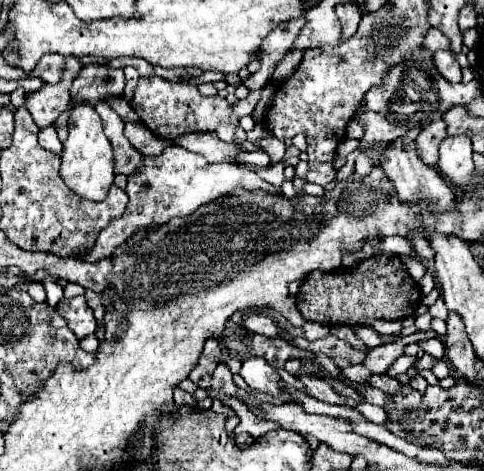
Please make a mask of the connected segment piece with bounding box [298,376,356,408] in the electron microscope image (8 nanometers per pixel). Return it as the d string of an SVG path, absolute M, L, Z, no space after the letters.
M298 376L298 378L304 382L304 386L310 390L310 394L317 400L348 406L348 408L356 408L356 402L352 398L338 394L324 378L318 378L318 376Z

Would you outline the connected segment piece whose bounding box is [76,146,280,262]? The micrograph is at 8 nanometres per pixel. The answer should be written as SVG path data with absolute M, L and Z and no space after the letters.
M168 146L160 156L146 158L144 166L140 168L138 174L128 176L126 194L130 200L128 200L126 212L118 220L112 220L110 226L106 226L100 232L96 244L88 252L80 252L80 256L76 256L76 258L84 260L84 262L96 262L96 260L110 258L114 254L114 250L120 244L124 244L128 240L128 236L132 236L136 230L140 230L152 222L164 224L174 216L180 216L180 218L190 216L200 206L210 204L224 196L234 196L238 190L248 190L248 192L264 190L268 194L280 194L280 190L274 184L262 180L256 172L250 172L234 162L210 164L200 154L194 154L180 146Z

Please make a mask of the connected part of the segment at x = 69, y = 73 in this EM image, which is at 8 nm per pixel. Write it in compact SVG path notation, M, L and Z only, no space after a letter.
M68 58L68 66L64 70L62 80L56 86L42 86L34 94L26 96L26 108L30 112L38 128L50 126L70 104L70 86L76 74L82 70L82 62L78 58Z

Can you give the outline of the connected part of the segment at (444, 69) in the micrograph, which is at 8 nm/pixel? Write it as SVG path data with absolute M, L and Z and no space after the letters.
M436 50L434 52L434 64L436 64L436 70L440 72L440 76L444 76L448 82L460 82L462 80L460 64L454 60L454 56L450 52Z

